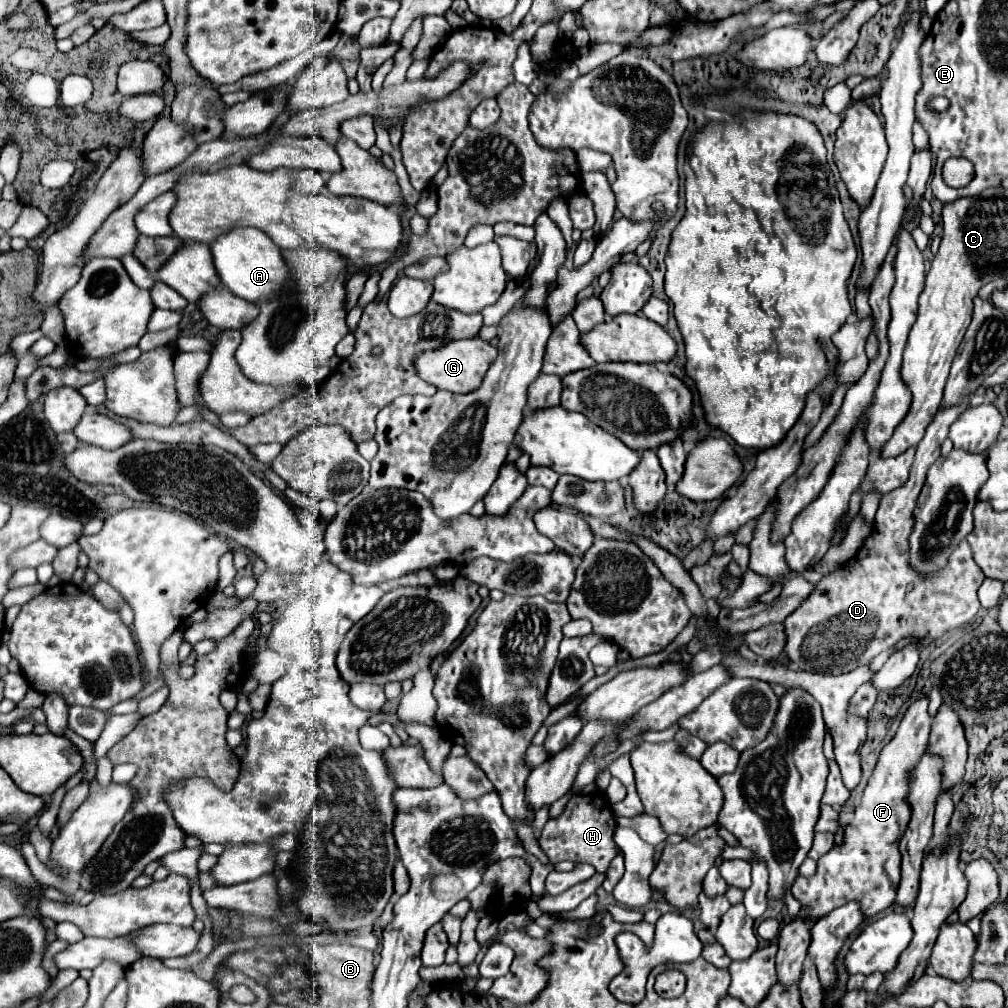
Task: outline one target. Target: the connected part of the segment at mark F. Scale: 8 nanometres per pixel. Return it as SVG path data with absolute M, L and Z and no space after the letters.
M929 696L913 700L907 708L897 734L881 750L877 768L869 778L861 804L855 808L855 818L843 832L843 842L835 844L827 854L817 860L813 876L795 878L791 892L805 908L807 918L823 918L833 908L843 906L849 900L859 900L867 918L877 916L895 902L899 878L901 878L901 854L899 840L907 828L911 808L907 804L907 774L917 766L923 750L927 750L931 734Z

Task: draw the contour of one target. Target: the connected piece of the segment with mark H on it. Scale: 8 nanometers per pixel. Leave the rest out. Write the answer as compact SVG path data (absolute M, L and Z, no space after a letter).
M601 792L595 794L583 794L569 798L563 814L555 820L547 820L543 834L539 838L541 850L547 854L551 864L573 860L573 862L585 862L591 864L599 874L609 868L609 862L615 858L615 816L607 802L607 798Z

